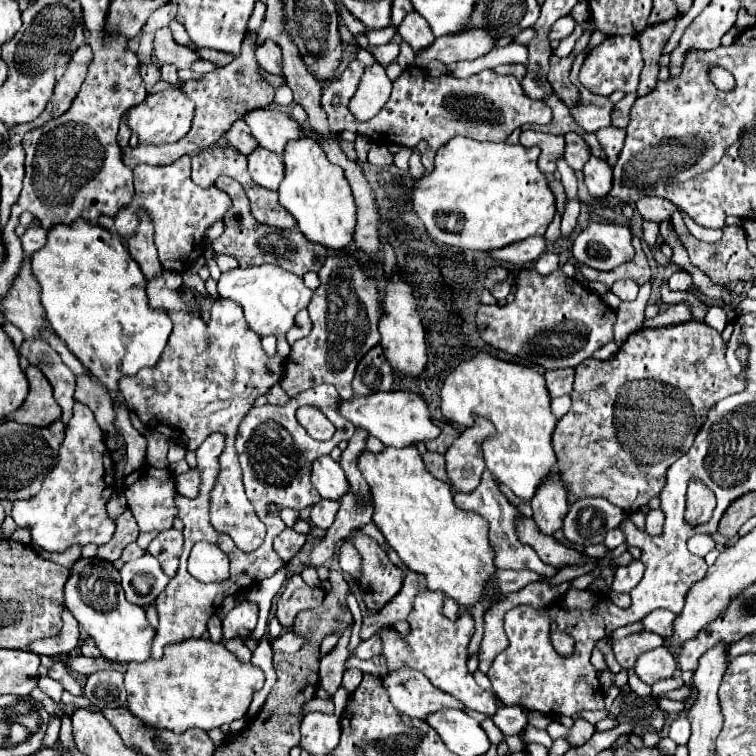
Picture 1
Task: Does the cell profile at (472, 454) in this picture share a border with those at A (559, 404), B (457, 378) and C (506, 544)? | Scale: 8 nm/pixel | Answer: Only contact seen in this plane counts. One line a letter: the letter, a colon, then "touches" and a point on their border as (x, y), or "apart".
A: apart
B: touches (484, 440)
C: touches (474, 488)

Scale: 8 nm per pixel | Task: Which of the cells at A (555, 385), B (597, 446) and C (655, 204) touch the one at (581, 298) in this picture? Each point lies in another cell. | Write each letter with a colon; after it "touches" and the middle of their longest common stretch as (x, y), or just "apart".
A: touches (560, 368)
B: touches (583, 361)
C: apart

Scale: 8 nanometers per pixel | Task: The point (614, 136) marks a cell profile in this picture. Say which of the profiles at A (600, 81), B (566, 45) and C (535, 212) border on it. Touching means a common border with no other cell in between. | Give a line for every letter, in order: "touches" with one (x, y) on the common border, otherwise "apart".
A: apart
B: apart
C: apart

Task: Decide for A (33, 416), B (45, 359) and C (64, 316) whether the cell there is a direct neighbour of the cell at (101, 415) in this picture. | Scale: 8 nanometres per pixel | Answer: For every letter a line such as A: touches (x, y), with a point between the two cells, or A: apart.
A: apart
B: touches (74, 389)
C: touches (112, 410)

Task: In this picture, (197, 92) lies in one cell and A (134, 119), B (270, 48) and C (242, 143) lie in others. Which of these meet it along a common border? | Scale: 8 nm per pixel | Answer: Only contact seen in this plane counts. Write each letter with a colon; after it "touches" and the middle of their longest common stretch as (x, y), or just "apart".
A: touches (186, 132)
B: touches (255, 58)
C: touches (231, 126)

